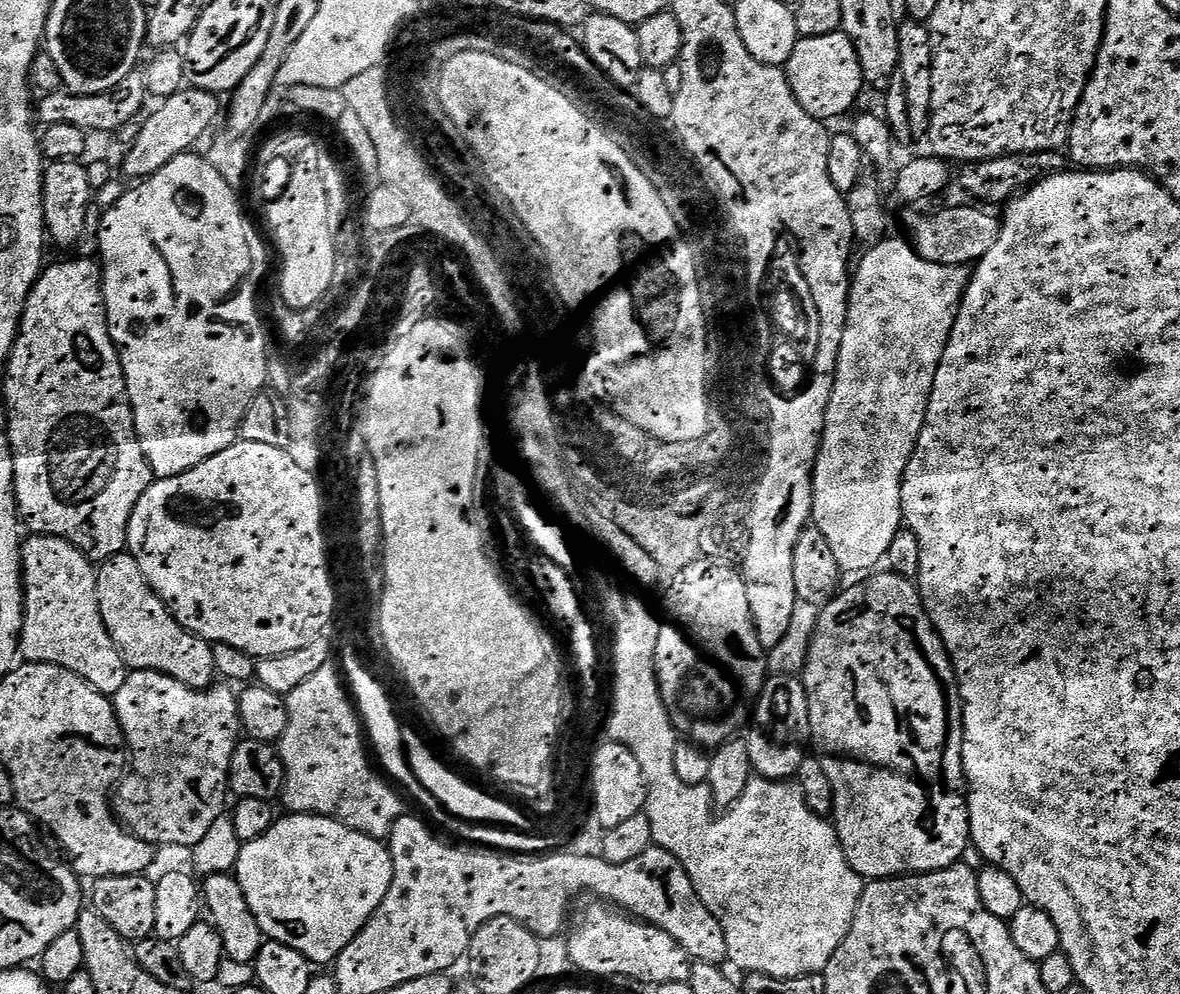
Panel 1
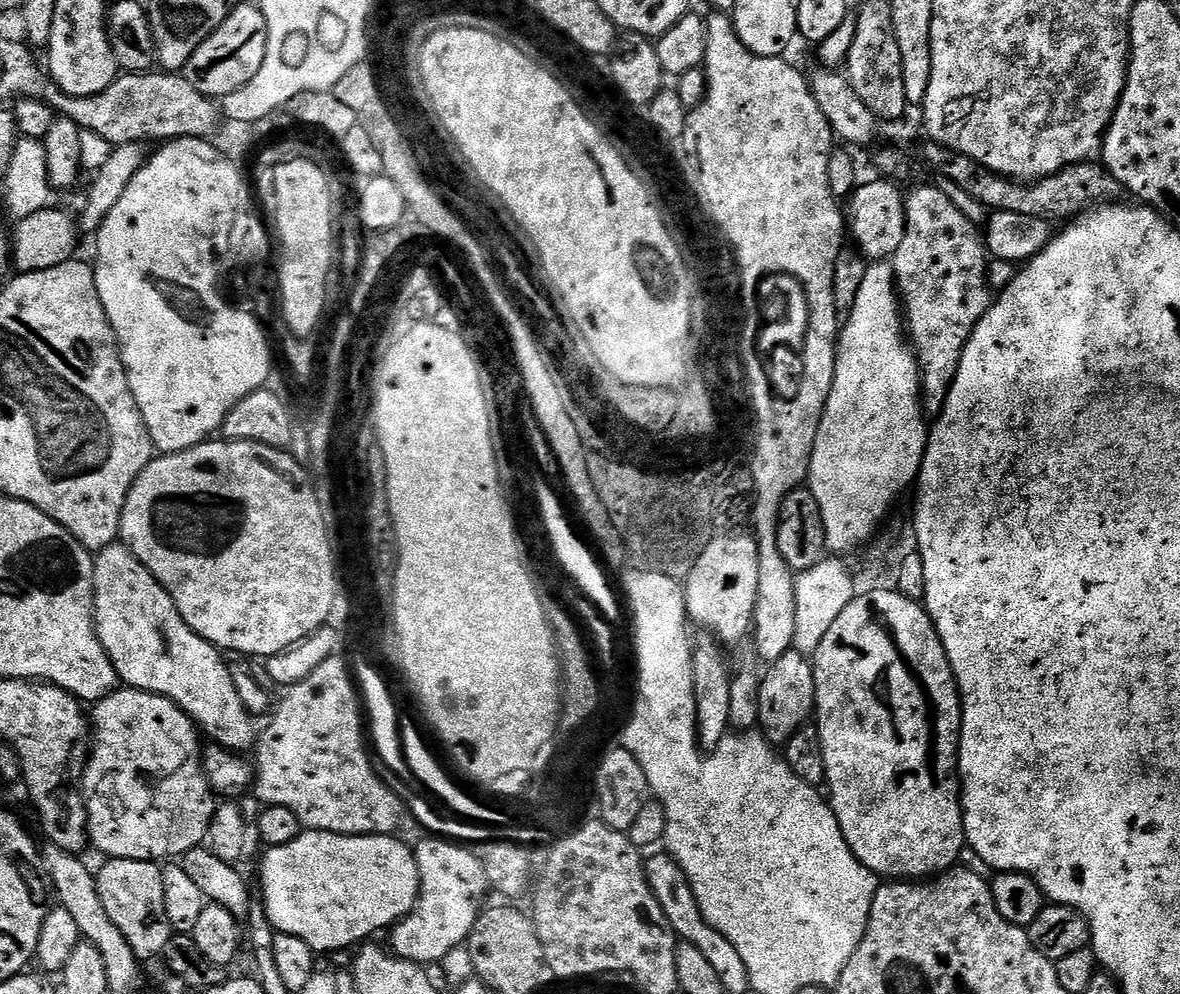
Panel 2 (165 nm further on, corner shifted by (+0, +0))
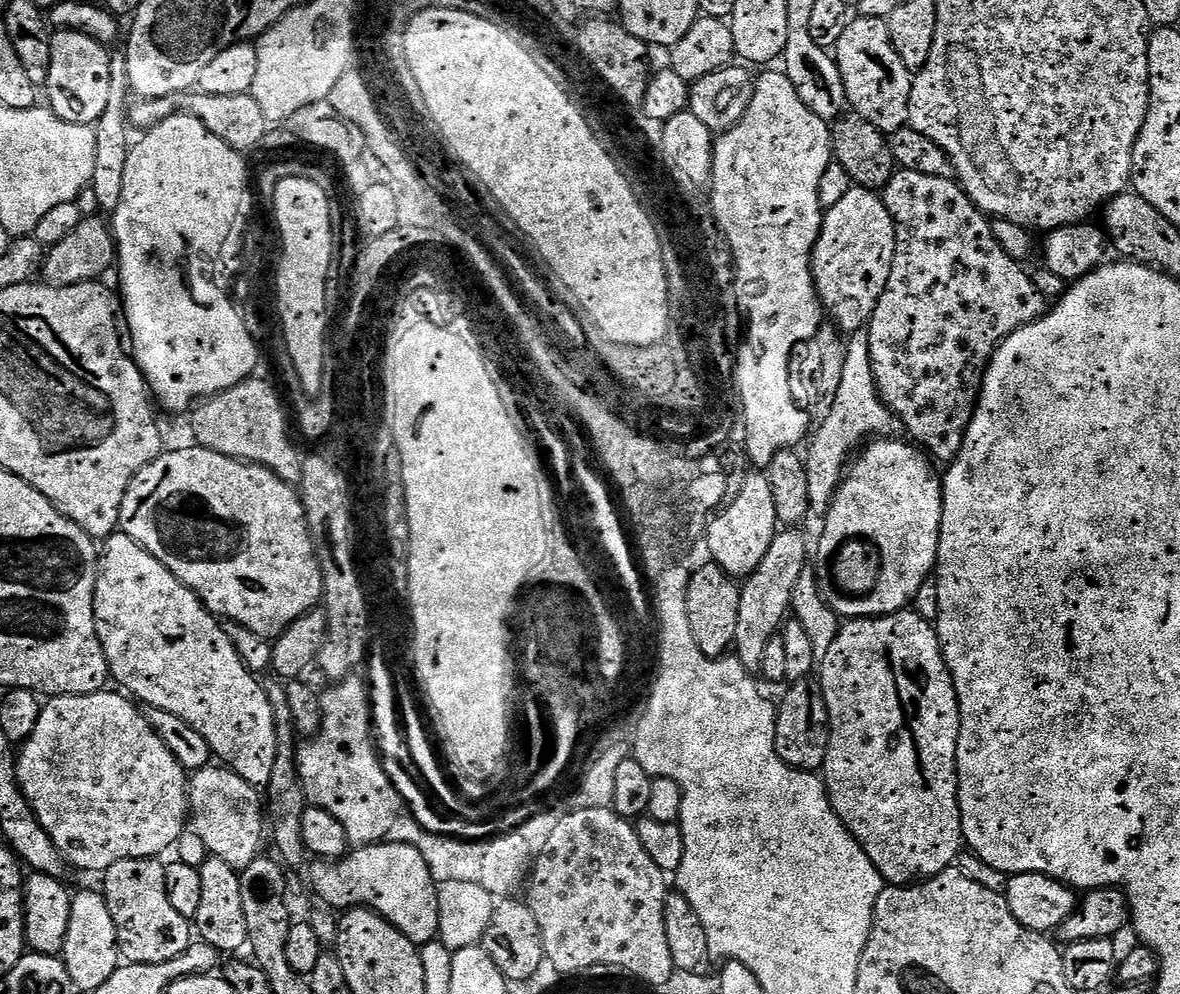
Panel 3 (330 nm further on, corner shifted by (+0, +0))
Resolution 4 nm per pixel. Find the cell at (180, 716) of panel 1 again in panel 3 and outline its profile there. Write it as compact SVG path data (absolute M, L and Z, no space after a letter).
M105 690L85 696L51 697L41 707L38 726L34 726L34 734L30 734L30 738L25 744L19 745L16 757L16 773L22 794L30 802L32 813L36 815L38 822L46 830L46 834L50 834L54 846L58 846L58 850L71 867L73 864L74 867L81 868L84 872L96 872L96 874L103 874L110 866L114 866L116 860L125 860L126 858L146 860L163 857L163 852L167 848L169 851L175 845L176 839L186 831L186 821L190 816L189 777L183 766L176 761L174 754L170 754L170 750L166 750L166 742L162 742L162 738L150 726L143 711L127 695L121 694L119 691L116 691L117 693L112 691Z

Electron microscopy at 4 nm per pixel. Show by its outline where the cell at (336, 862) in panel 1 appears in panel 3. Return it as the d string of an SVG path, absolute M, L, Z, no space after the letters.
M367 844L331 862L316 862L312 868L315 899L328 902L335 910L370 908L386 918L410 942L423 946L439 934L437 882L414 844Z

